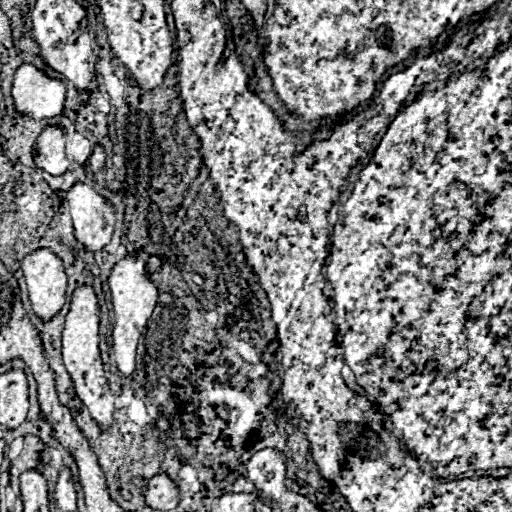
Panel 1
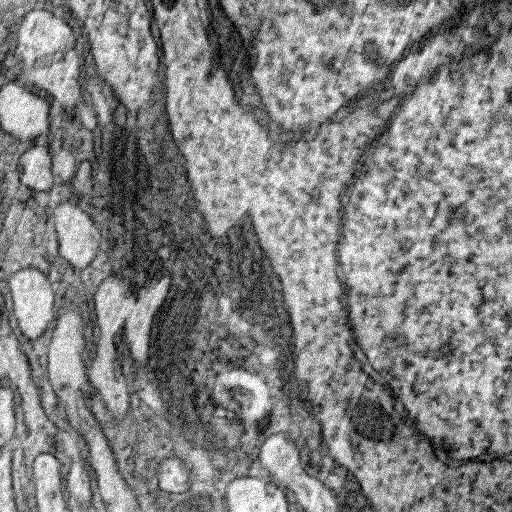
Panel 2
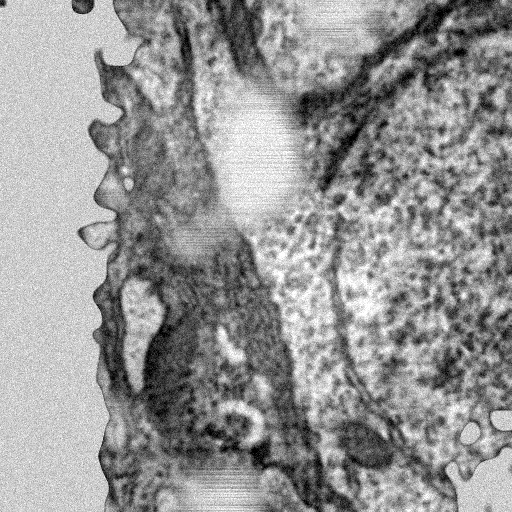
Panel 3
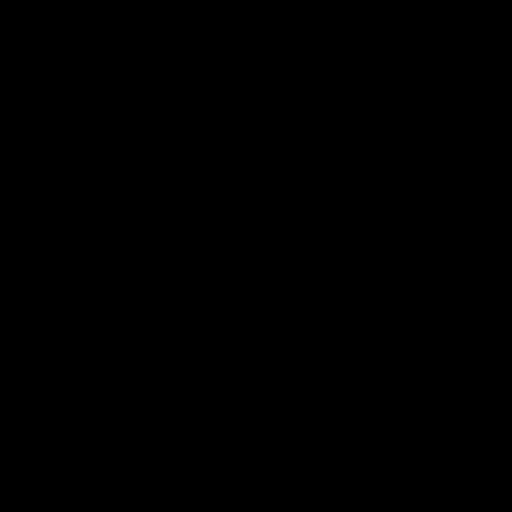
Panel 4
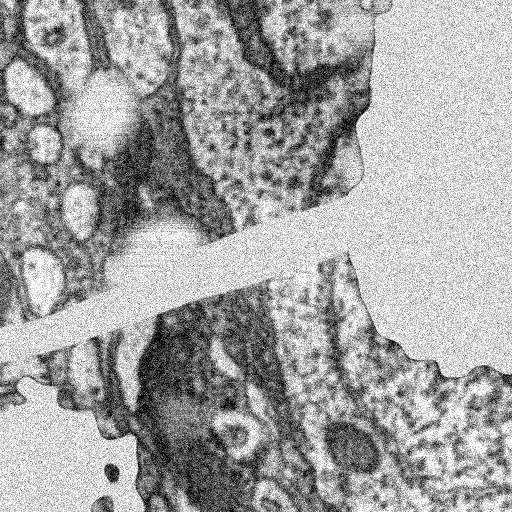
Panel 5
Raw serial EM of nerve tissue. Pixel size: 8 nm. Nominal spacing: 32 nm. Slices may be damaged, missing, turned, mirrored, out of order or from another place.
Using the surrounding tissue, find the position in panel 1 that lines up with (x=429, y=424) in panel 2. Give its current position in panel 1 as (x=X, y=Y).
(x=415, y=441)

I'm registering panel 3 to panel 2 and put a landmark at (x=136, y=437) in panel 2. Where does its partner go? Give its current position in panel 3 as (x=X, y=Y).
(x=133, y=466)

